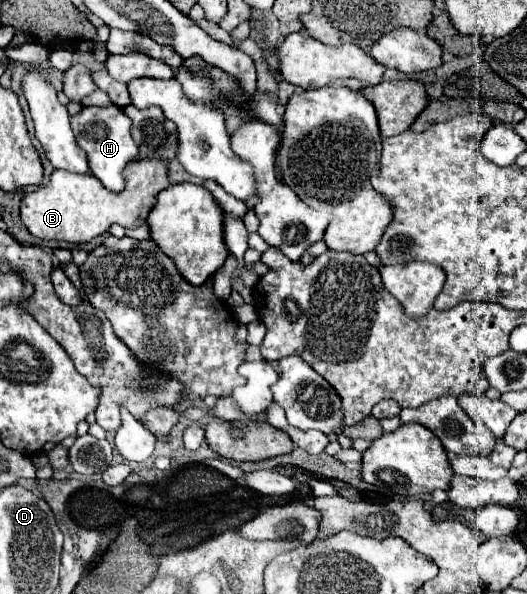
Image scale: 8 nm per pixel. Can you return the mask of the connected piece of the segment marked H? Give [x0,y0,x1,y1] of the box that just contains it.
[70,103,138,191]

